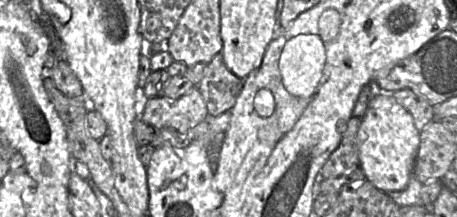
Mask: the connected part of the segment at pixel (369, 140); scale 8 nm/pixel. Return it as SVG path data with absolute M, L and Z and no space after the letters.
M382 93L373 97L366 113L361 118L358 130L360 168L366 180L383 192L404 189L412 177L415 159L420 144L420 131L415 127L412 115L393 97L392 93Z

